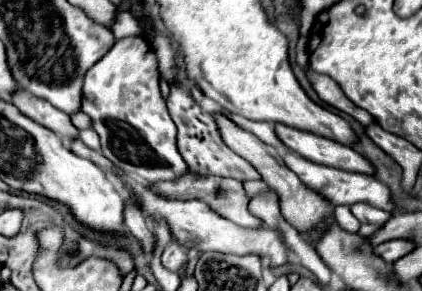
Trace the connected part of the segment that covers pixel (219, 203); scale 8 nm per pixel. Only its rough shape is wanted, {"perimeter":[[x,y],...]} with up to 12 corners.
{"perimeter":[[191,176],[153,186],[173,200],[203,200],[219,216],[261,228],[239,180]]}

